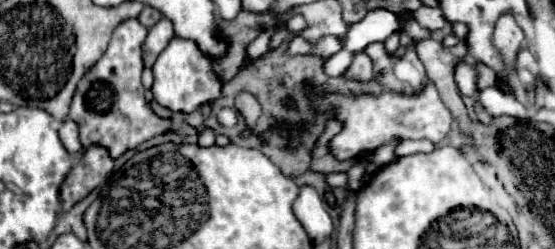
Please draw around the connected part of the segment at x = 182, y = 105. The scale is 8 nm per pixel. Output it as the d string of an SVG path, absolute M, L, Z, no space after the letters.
M175 37L167 49L159 55L159 59L153 65L153 75L155 83L151 87L153 97L159 105L171 109L171 111L181 111L181 113L193 113L201 105L209 103L215 105L217 99L221 97L221 79L213 69L211 57L207 57L195 41L187 41L181 37Z

